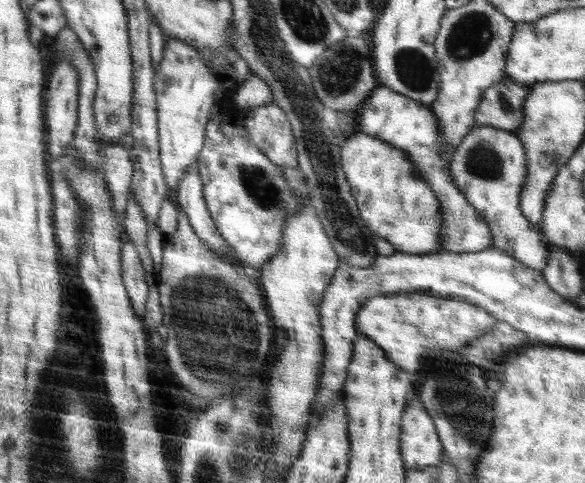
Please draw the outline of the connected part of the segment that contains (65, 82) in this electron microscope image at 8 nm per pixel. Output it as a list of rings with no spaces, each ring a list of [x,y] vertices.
[[[59,58],[59,64],[55,66],[52,77],[50,77],[50,86],[46,89],[46,128],[49,128],[49,154],[52,163],[55,163],[72,145],[76,138],[78,123],[78,108],[80,96],[80,72],[73,66],[74,61]]]

